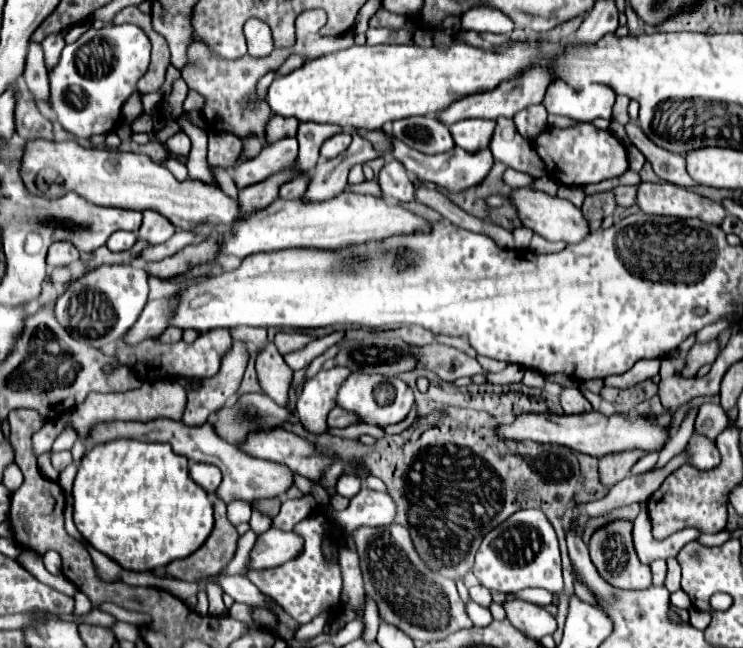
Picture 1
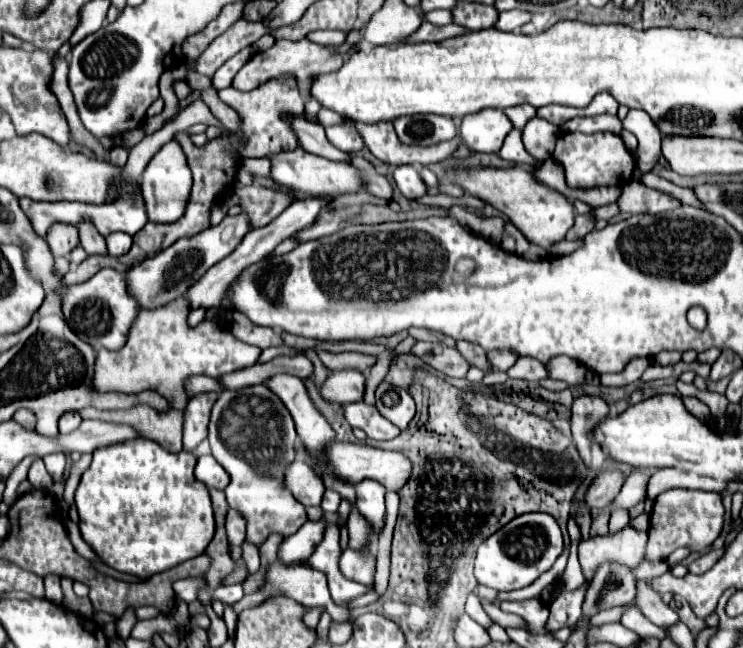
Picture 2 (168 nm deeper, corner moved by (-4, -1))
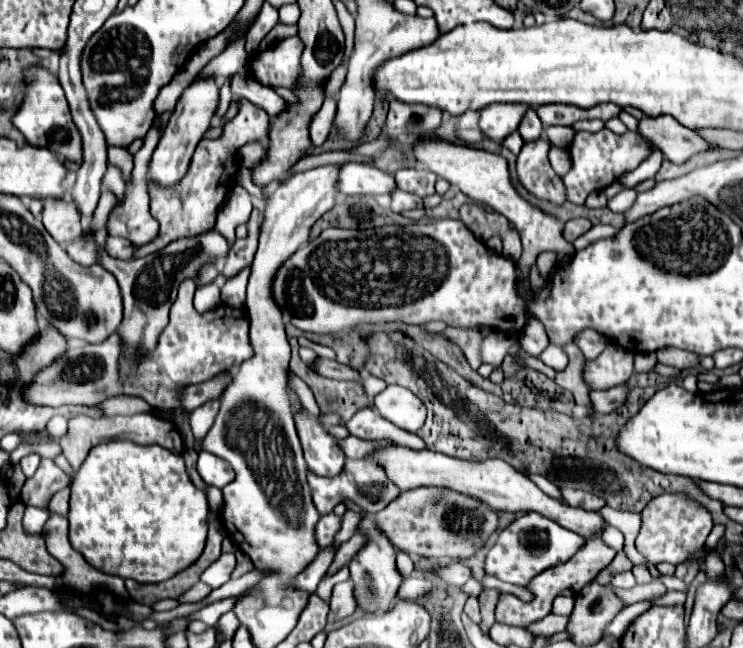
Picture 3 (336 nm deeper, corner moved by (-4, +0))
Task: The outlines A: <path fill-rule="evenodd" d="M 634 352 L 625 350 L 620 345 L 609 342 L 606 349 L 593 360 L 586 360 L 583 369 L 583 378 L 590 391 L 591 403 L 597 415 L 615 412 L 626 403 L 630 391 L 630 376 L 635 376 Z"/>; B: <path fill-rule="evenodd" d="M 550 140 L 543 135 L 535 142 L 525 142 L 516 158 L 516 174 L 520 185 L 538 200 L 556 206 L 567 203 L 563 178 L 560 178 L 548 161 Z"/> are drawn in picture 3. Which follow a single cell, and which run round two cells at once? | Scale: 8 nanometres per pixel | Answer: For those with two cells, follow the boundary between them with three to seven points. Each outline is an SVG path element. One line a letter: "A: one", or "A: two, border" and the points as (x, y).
A: two, border (629, 384), (622, 383), (607, 389), (591, 391)
B: one

